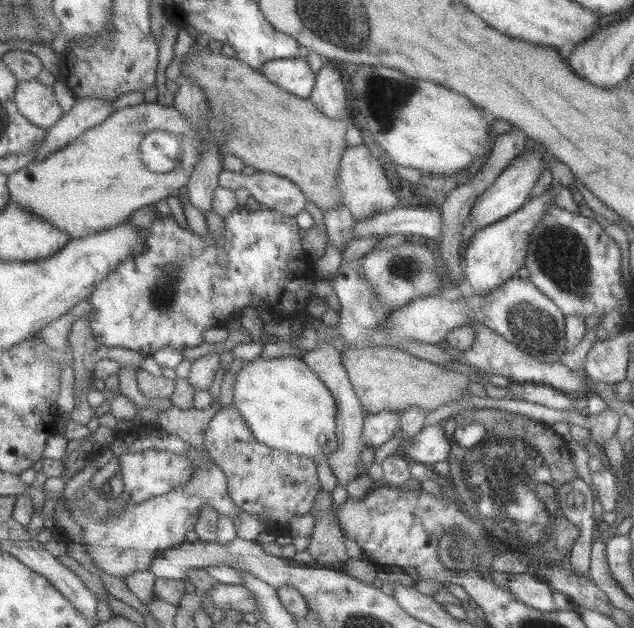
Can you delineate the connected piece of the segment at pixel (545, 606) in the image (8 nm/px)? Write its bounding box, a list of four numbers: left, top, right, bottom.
[505,574,556,612]

